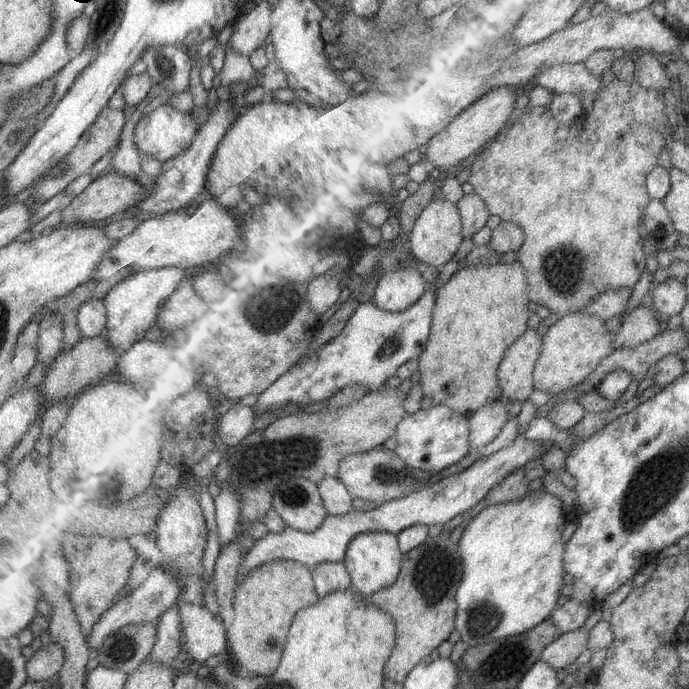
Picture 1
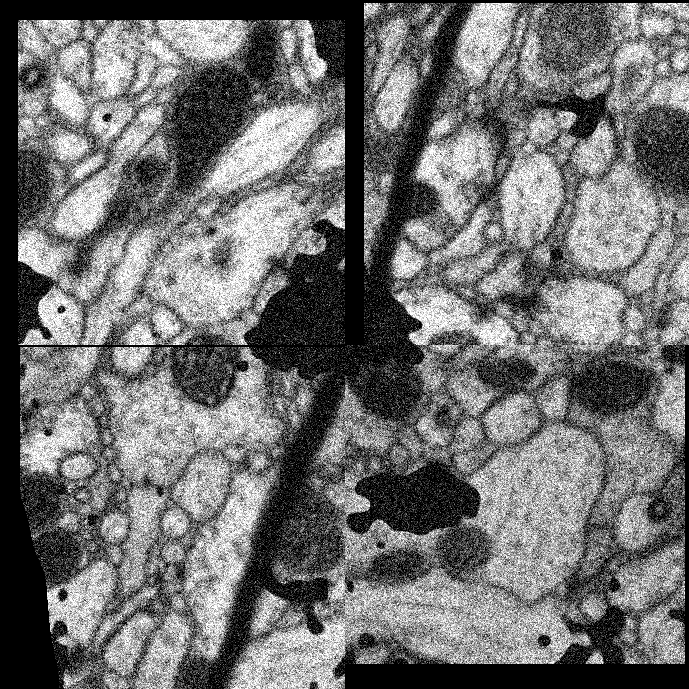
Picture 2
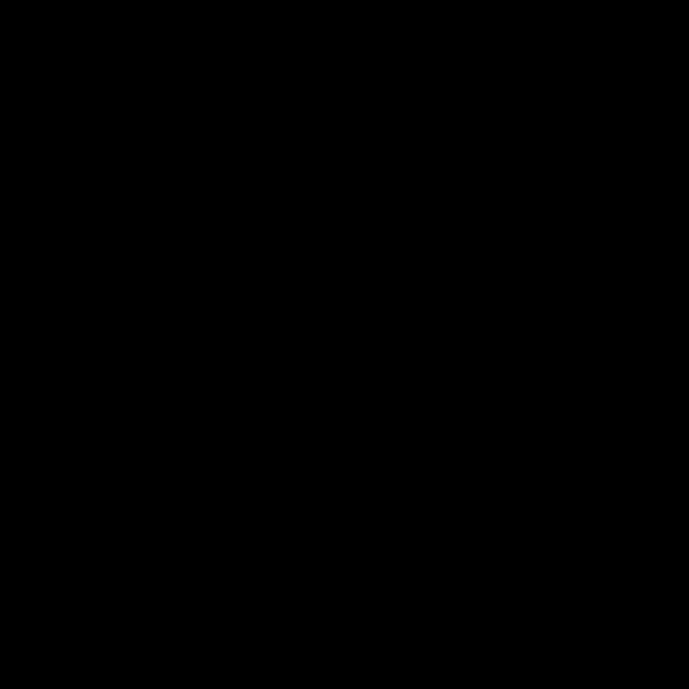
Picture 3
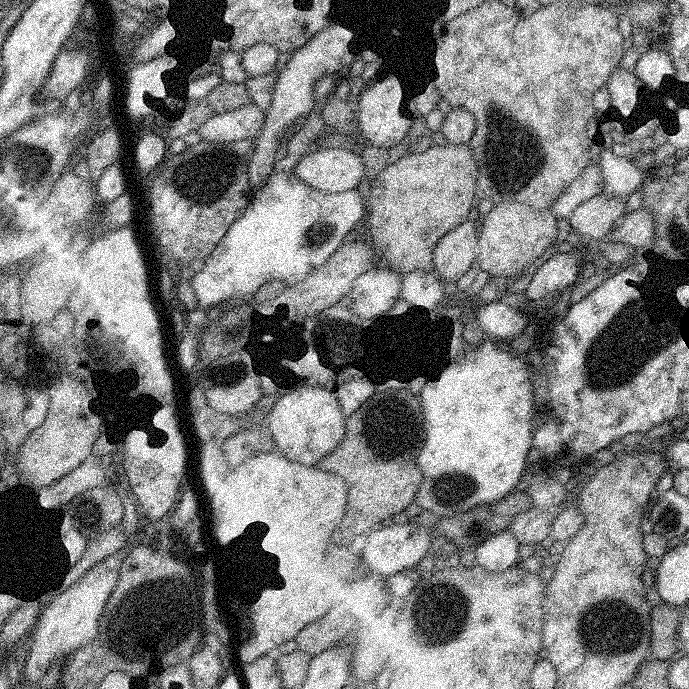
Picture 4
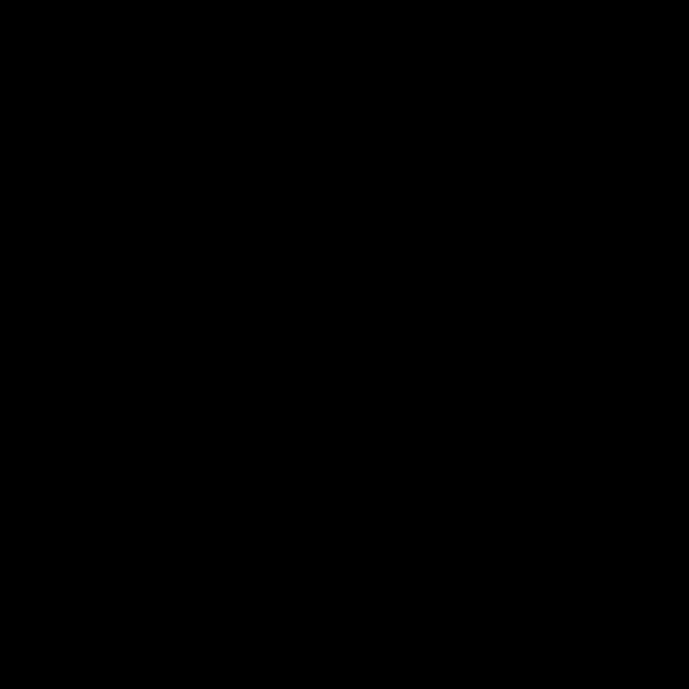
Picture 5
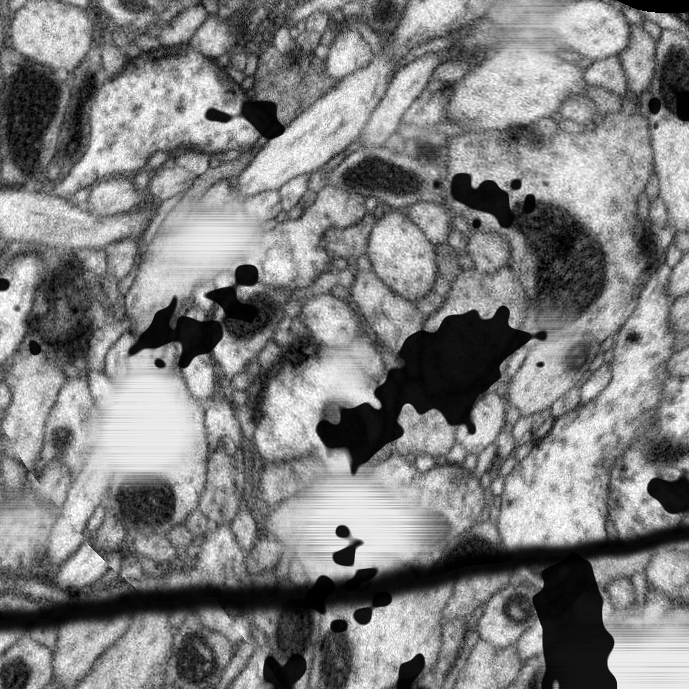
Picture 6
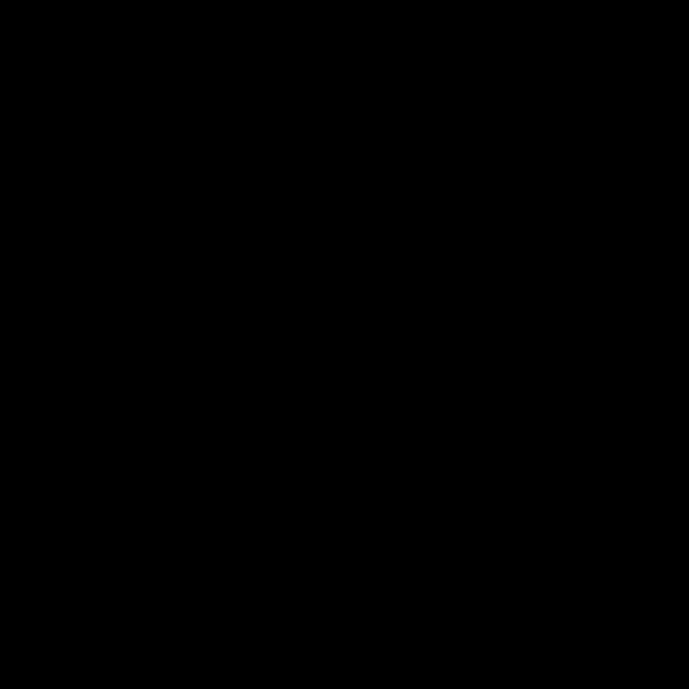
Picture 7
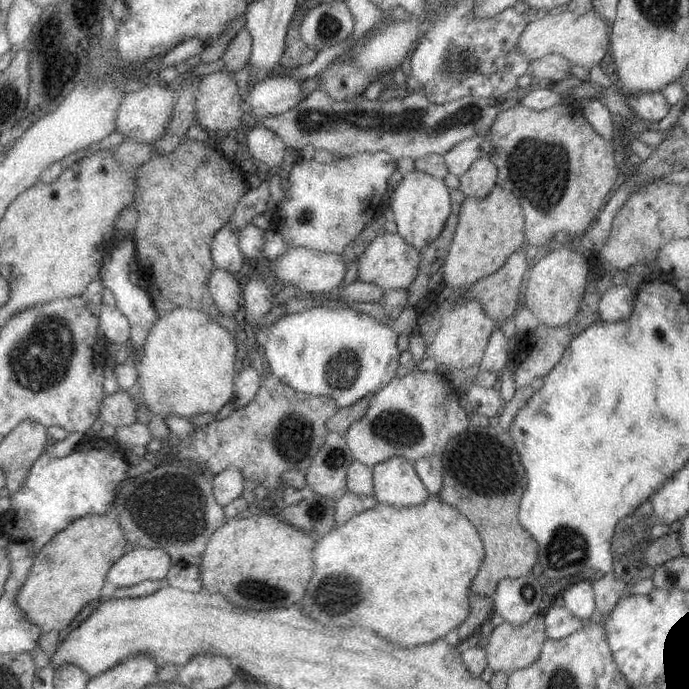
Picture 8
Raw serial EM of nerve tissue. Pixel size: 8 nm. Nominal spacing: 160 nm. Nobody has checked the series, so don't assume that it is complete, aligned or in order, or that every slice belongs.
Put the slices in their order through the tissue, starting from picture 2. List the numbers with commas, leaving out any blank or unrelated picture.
2, 8, 6, 4, 1

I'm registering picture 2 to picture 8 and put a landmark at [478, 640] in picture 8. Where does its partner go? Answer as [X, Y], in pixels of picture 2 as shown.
[585, 594]

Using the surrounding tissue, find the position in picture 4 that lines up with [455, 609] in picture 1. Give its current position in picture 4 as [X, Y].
[409, 481]

